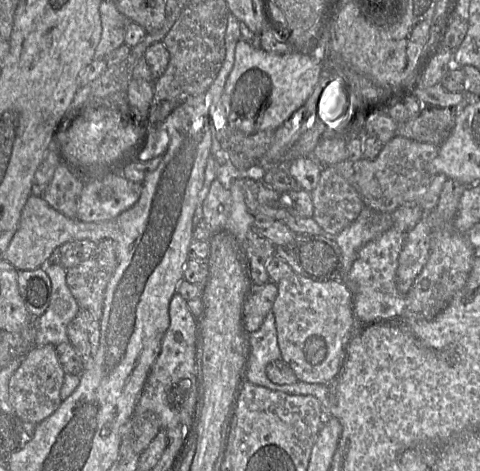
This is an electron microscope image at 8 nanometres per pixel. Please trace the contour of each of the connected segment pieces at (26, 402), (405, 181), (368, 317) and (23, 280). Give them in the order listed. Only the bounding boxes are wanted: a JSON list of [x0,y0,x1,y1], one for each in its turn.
[[8,346,65,426],[331,135,447,214],[345,227,406,324],[18,268,51,317]]

